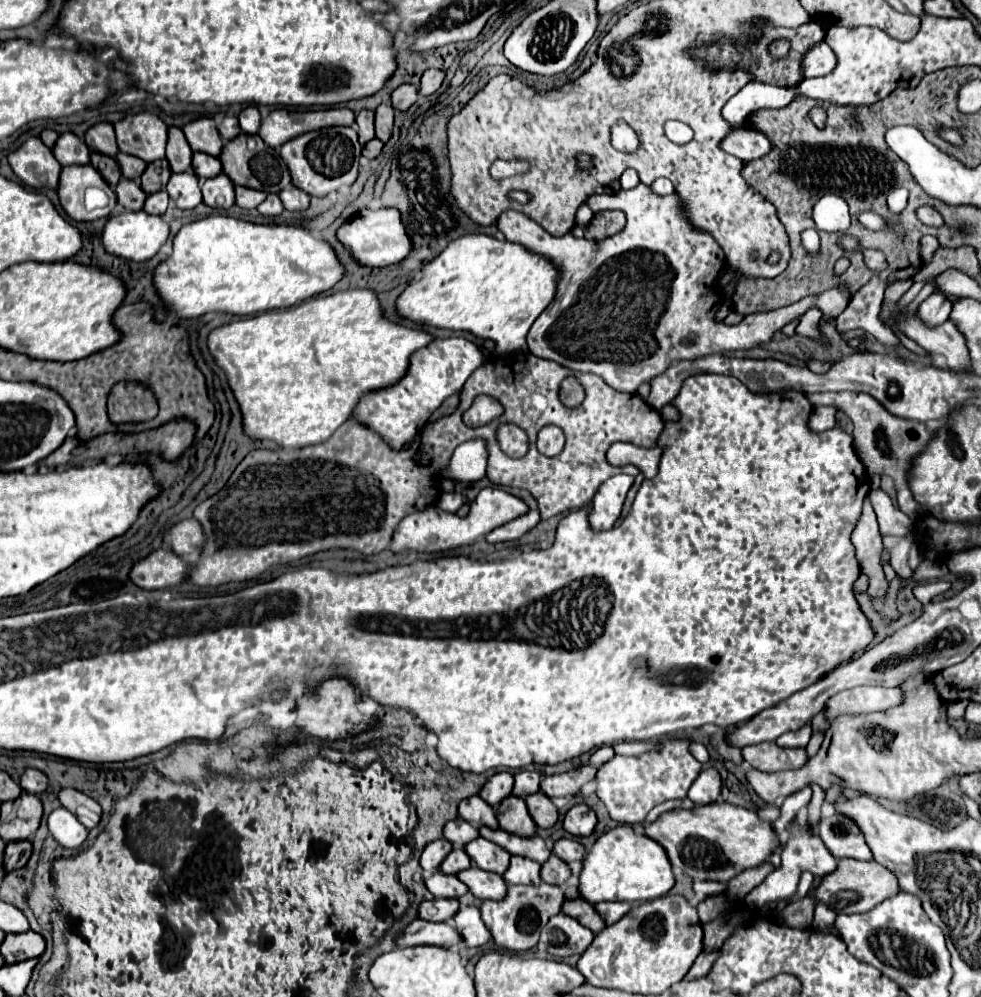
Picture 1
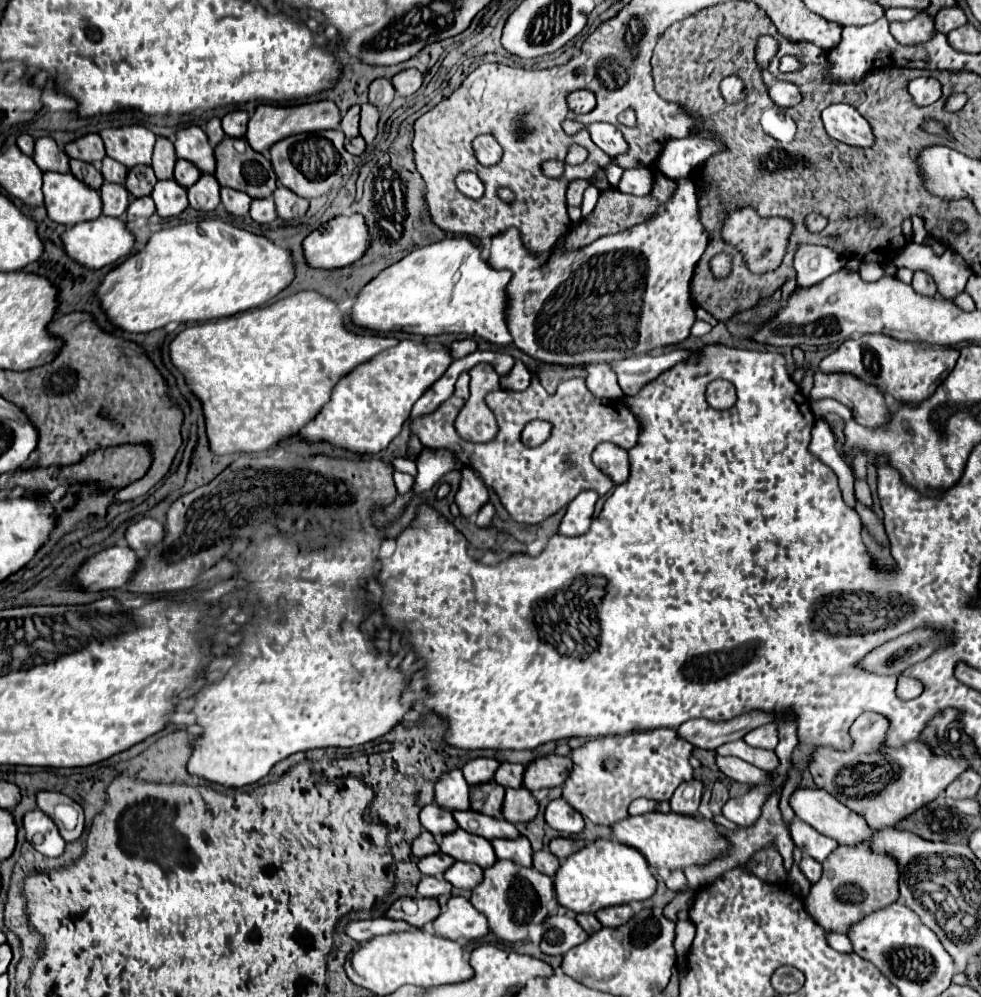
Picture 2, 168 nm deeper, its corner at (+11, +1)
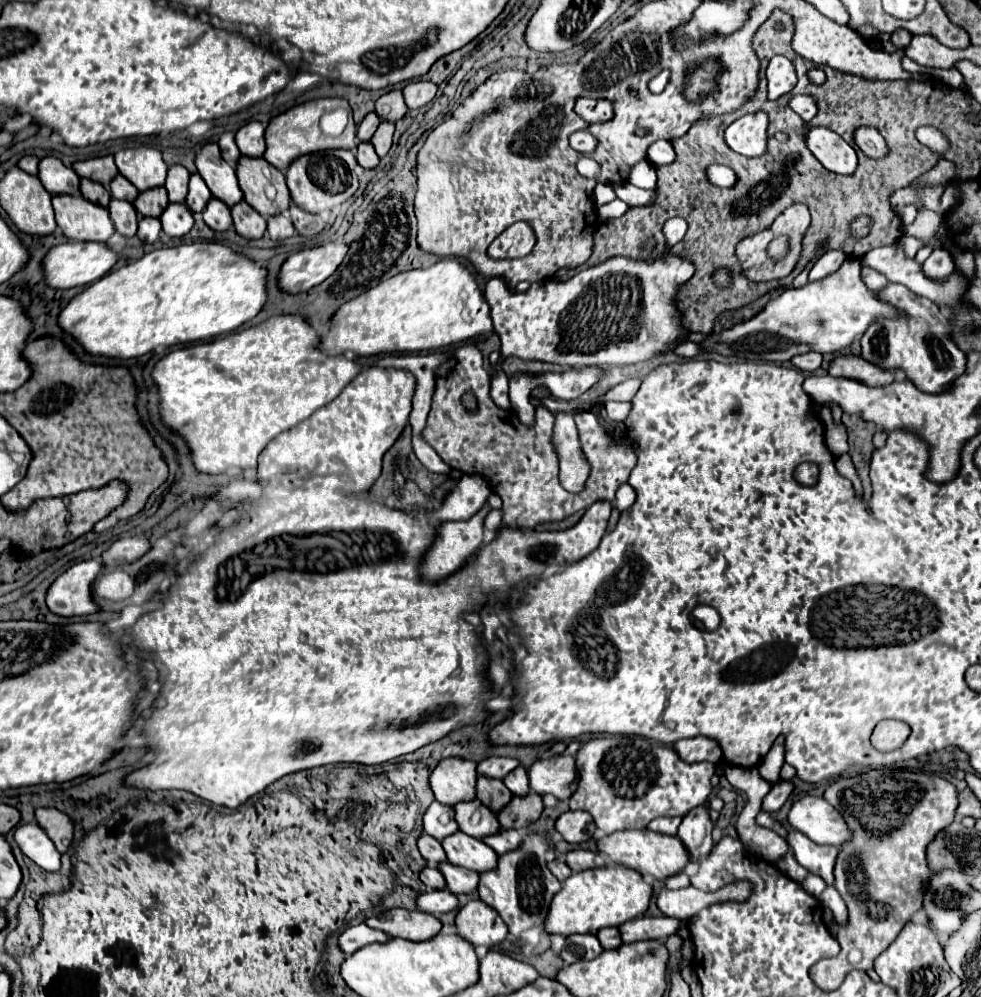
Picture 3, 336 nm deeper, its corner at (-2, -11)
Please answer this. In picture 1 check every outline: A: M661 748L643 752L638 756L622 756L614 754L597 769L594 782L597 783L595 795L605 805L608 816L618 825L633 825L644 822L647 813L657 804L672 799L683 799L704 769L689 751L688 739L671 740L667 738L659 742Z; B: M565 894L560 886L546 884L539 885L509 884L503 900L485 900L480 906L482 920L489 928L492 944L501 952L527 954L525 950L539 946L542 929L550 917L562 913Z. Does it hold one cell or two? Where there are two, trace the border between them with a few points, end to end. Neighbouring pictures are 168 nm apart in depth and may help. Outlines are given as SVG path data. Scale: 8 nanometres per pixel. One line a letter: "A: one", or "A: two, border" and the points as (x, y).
A: one
B: one

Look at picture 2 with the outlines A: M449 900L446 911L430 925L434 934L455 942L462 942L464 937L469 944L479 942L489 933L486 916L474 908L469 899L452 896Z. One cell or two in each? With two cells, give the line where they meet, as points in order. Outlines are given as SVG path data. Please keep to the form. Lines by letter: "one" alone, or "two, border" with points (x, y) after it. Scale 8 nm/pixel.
A: one

